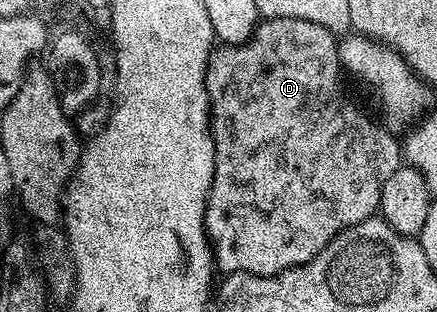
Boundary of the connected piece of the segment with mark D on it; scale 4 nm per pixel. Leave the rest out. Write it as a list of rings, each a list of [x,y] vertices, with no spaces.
[[[272,18],[263,19],[243,44],[222,44],[211,52],[206,67],[206,89],[210,99],[210,133],[214,136],[214,177],[206,199],[206,234],[210,238],[219,273],[247,272],[253,276],[275,276],[316,258],[316,254],[320,254],[320,250],[324,250],[324,246],[328,246],[328,242],[332,242],[342,229],[356,226],[379,211],[384,182],[396,174],[403,163],[404,152],[399,137],[397,140],[394,137],[397,135],[389,127],[381,123],[378,125],[350,101],[342,85],[344,69],[338,60],[338,45],[335,33],[316,22],[308,22],[304,18]]]

